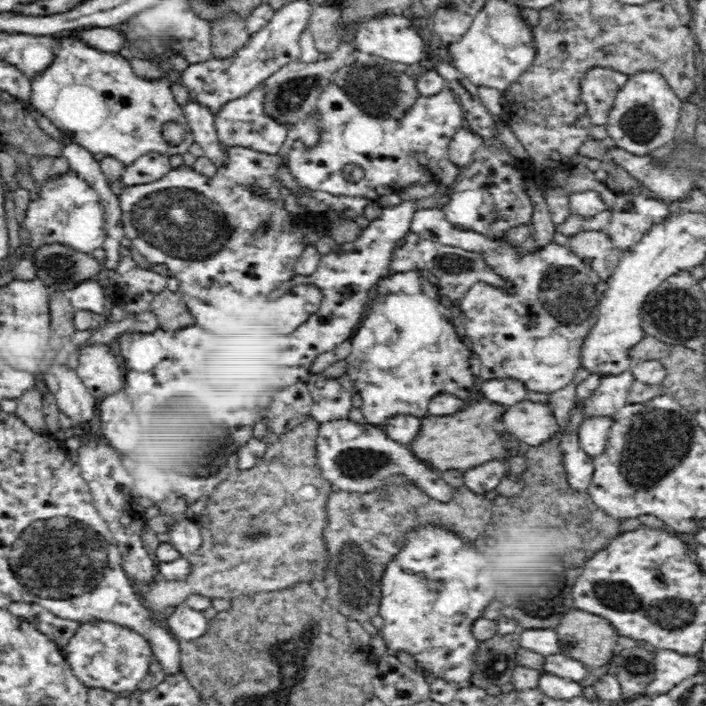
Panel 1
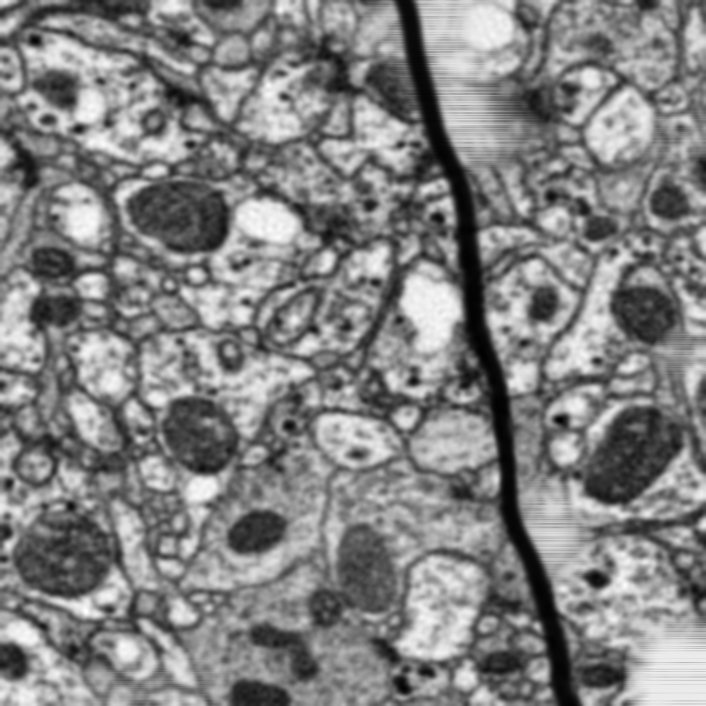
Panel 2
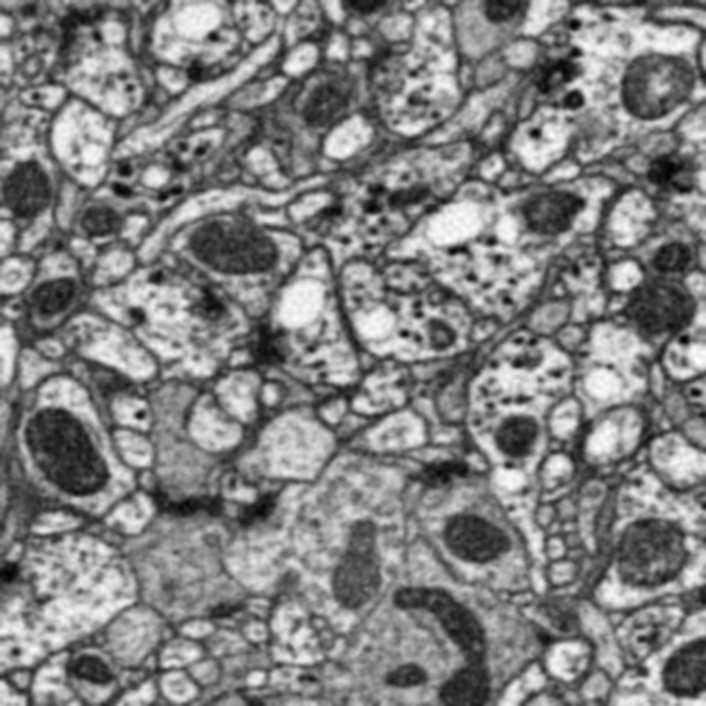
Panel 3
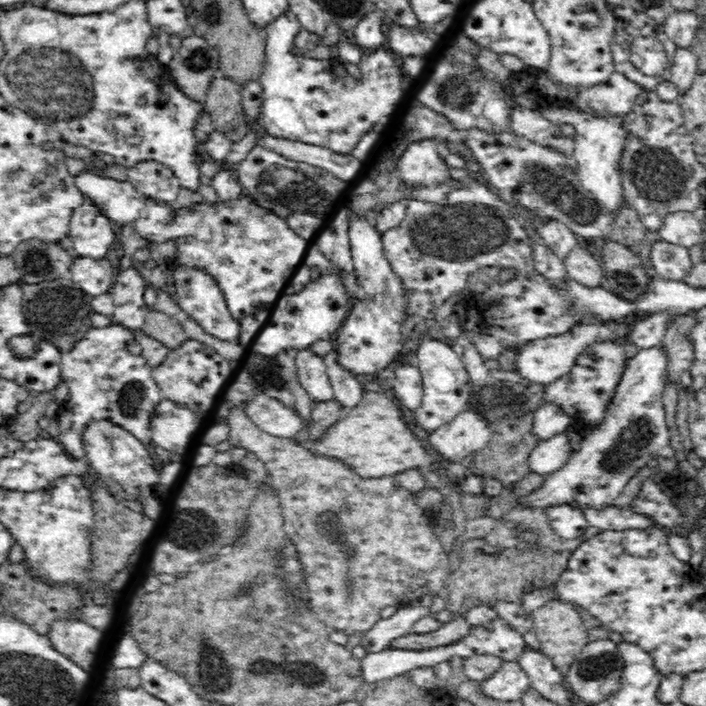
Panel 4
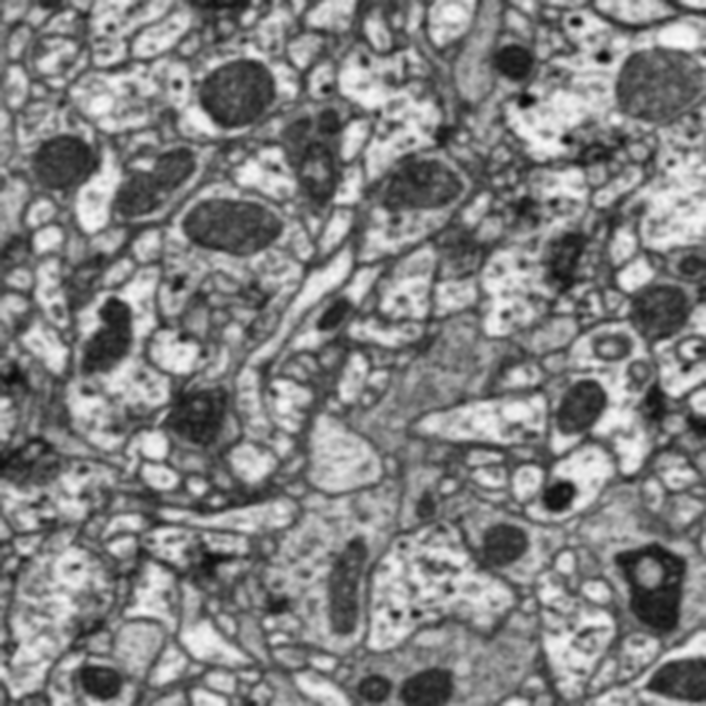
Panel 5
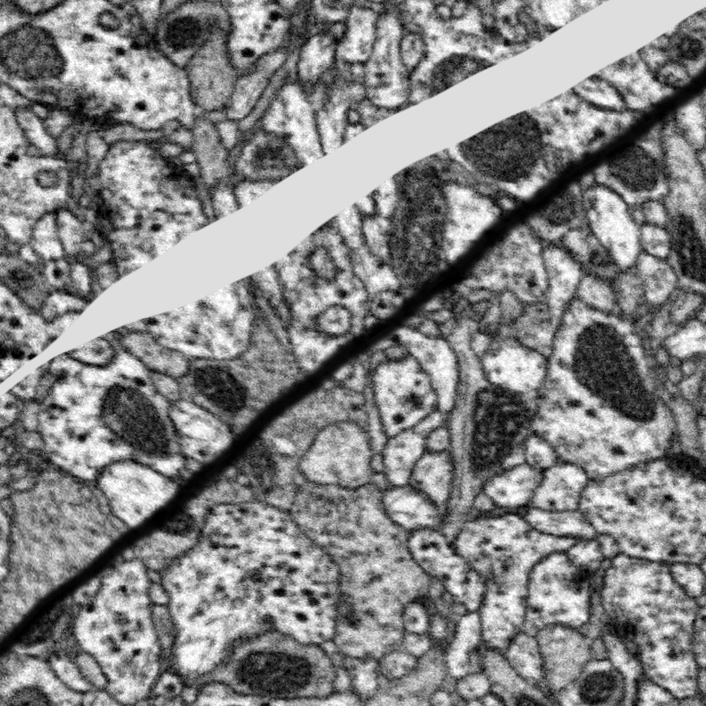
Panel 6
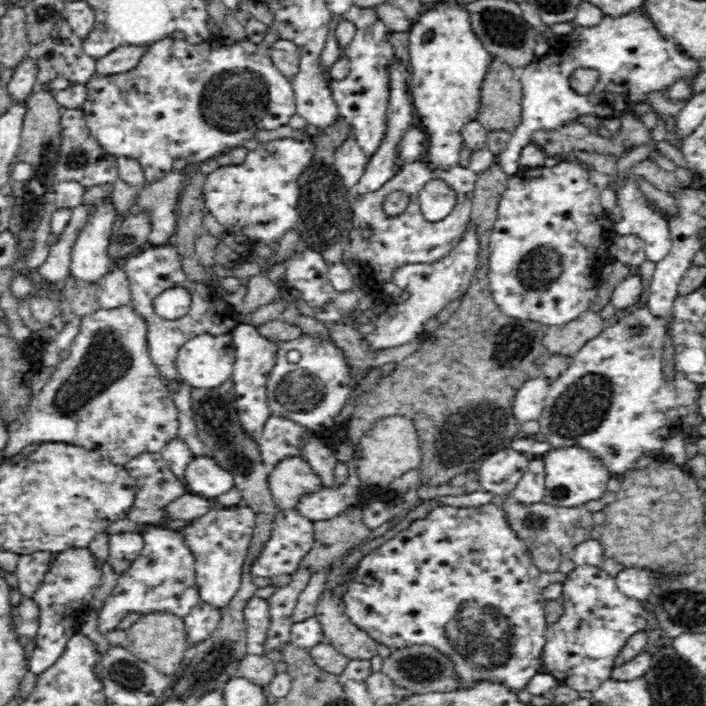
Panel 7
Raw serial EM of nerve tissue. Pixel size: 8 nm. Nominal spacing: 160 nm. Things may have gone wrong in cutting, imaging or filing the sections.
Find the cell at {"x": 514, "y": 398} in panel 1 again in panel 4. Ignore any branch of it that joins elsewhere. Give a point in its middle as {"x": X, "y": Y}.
{"x": 448, "y": 386}

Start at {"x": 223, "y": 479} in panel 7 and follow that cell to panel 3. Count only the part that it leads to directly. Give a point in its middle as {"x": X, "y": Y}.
{"x": 134, "y": 450}

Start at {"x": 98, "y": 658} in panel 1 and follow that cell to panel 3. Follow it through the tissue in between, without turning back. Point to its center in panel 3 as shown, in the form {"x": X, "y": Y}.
{"x": 554, "y": 658}

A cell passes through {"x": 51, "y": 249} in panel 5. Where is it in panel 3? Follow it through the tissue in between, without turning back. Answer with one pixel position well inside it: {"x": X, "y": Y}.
{"x": 14, "y": 273}

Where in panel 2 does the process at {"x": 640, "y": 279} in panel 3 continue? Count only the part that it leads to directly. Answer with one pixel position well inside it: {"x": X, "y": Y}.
{"x": 95, "y": 286}

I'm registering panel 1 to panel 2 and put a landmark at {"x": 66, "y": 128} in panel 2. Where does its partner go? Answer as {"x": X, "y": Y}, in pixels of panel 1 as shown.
{"x": 61, "y": 129}

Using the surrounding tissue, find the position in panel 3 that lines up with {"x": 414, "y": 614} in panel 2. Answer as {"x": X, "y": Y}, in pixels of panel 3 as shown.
{"x": 308, "y": 618}

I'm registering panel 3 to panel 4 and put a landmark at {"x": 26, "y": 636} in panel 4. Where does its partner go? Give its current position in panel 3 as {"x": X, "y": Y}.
{"x": 699, "y": 625}

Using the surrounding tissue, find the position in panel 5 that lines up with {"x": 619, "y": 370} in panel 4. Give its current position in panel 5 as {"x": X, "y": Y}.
{"x": 87, "y": 363}

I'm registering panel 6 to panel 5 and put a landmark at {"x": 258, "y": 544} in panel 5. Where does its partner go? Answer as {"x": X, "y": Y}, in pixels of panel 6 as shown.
{"x": 444, "y": 544}

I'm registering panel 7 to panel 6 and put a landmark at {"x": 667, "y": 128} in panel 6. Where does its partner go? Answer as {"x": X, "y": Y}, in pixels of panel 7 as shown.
{"x": 36, "y": 125}

